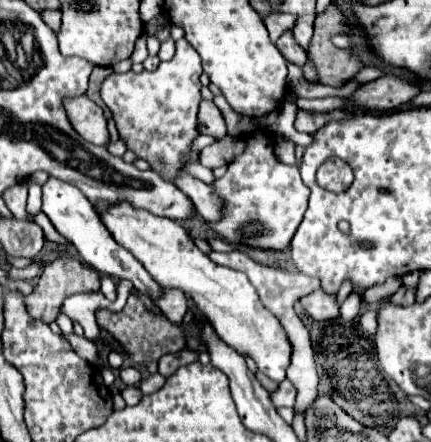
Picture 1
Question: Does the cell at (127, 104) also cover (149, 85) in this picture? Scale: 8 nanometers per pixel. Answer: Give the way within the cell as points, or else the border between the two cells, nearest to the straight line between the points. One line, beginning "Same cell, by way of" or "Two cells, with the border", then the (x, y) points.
Same cell, by way of (140, 96)

